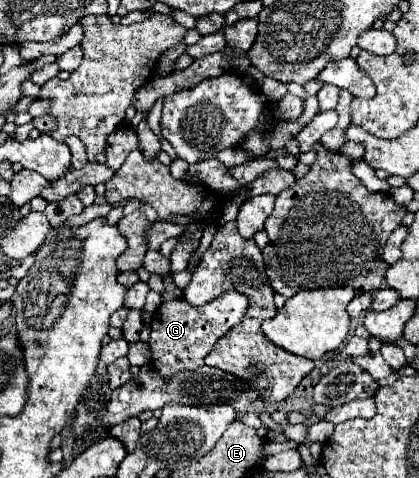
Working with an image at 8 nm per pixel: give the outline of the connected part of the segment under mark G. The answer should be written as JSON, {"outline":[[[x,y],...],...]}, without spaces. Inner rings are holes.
{"outline":[[[236,290],[222,292],[218,298],[200,308],[190,306],[184,298],[162,302],[152,316],[150,326],[152,332],[148,342],[154,368],[164,378],[182,370],[198,370],[204,364],[204,358],[212,352],[218,338],[222,338],[232,326],[236,326],[242,320],[246,308],[248,308],[246,296]]]}

